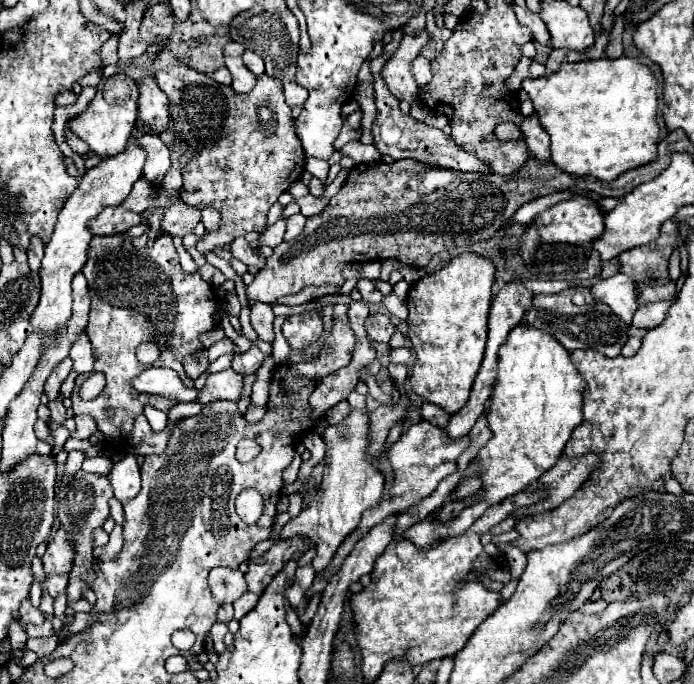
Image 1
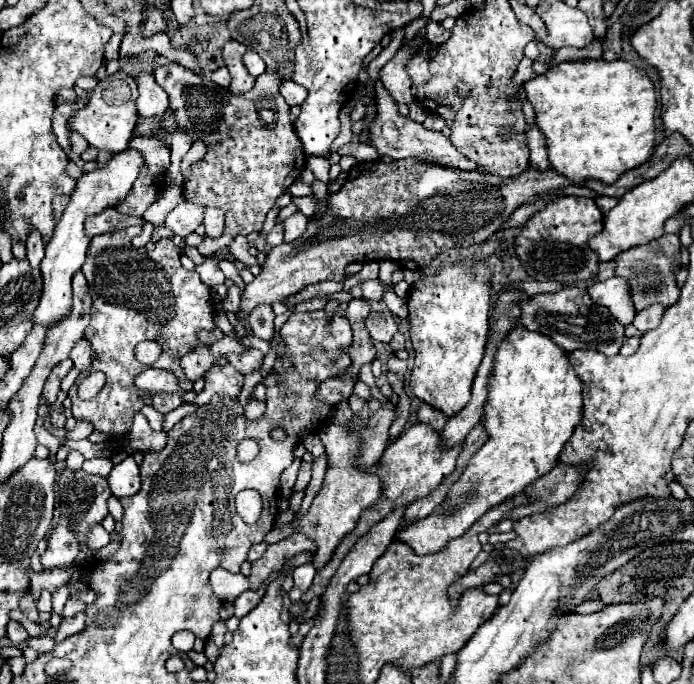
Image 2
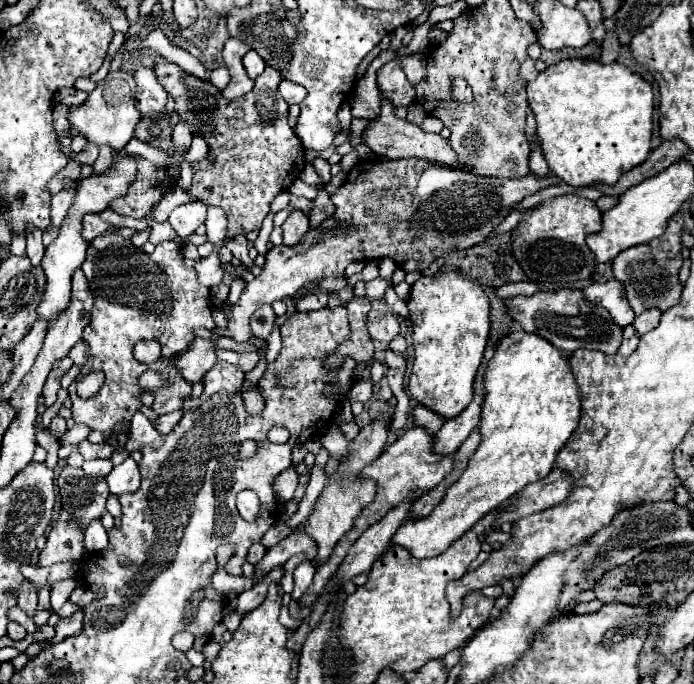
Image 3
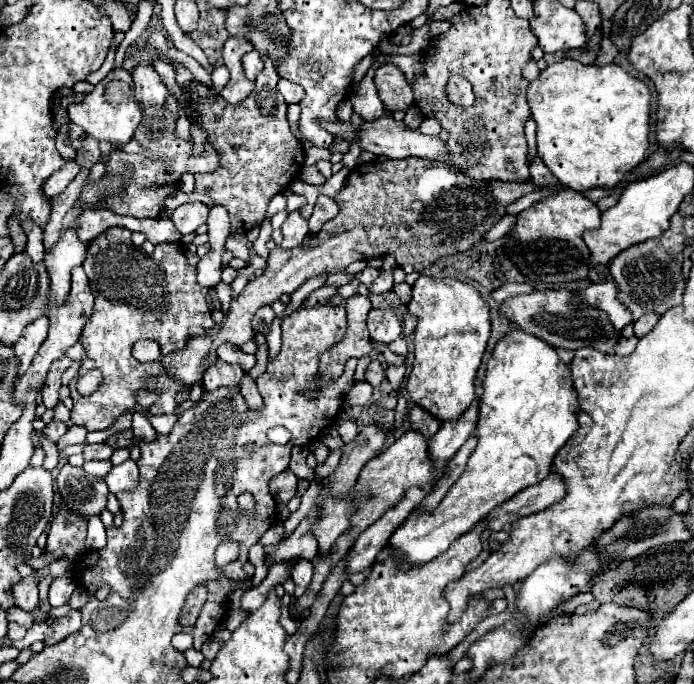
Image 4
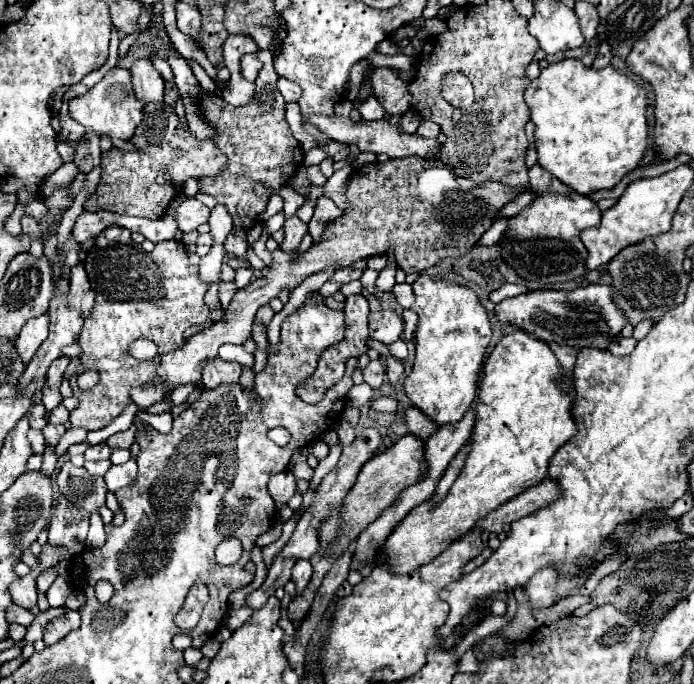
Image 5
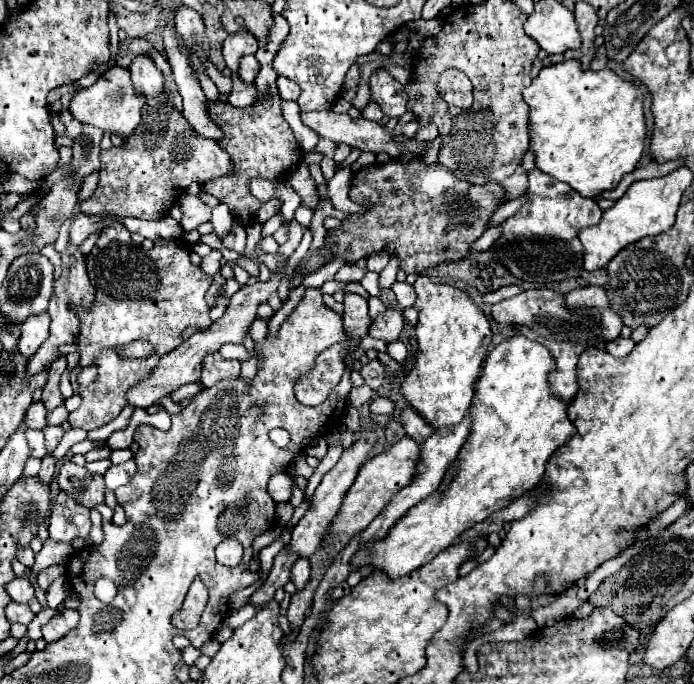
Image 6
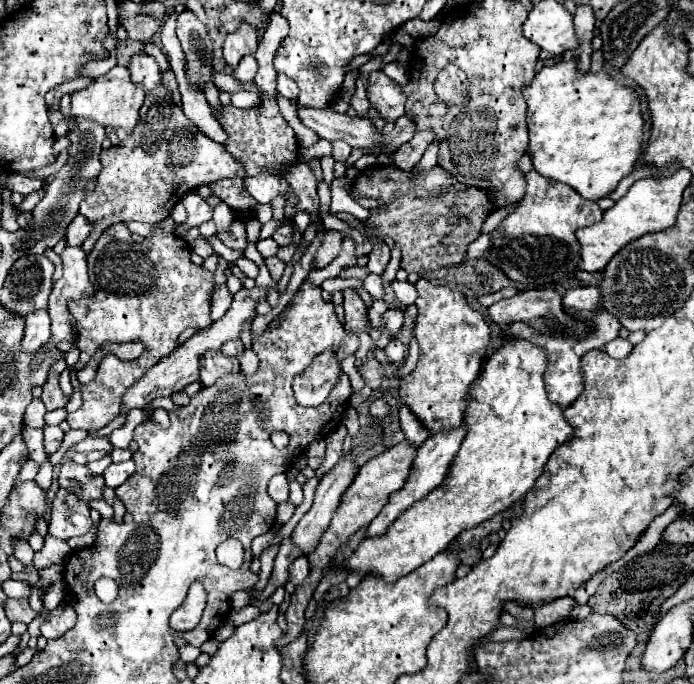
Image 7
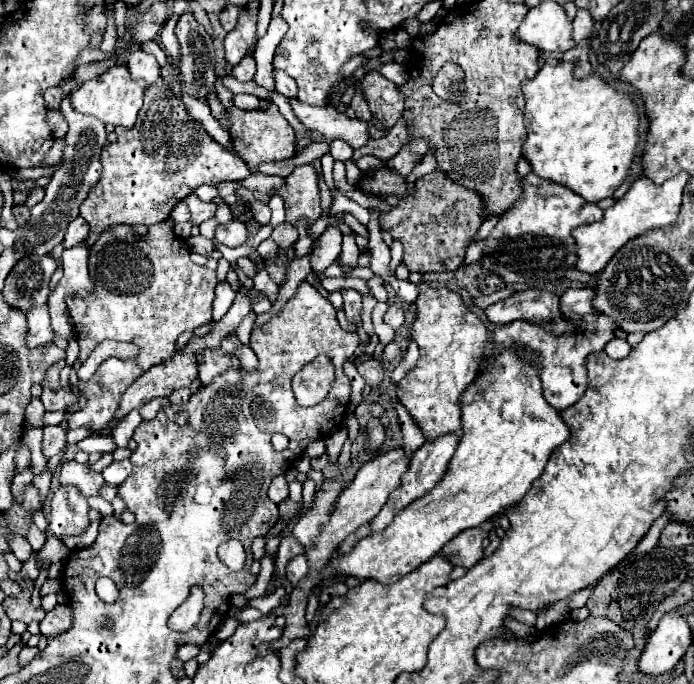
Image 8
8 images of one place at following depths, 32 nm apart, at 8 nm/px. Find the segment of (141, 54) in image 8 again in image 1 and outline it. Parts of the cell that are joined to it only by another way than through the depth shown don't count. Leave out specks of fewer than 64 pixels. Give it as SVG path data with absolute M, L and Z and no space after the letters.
M152 76L140 80L140 98L138 98L138 118L144 124L150 124L154 134L162 134L168 126L168 98L158 88Z

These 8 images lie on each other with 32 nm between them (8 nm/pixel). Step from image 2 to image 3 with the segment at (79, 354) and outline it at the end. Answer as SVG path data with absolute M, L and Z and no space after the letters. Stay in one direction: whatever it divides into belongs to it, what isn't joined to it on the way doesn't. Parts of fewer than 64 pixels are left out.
M79 341L74 345L74 348L70 350L70 358L78 364L78 366L82 366L86 360L89 358L89 350L88 346L85 342Z

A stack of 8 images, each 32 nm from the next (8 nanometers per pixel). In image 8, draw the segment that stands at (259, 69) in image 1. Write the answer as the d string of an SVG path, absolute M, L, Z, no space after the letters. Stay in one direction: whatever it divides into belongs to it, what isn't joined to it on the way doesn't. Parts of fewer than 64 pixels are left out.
M242 58L240 64L234 66L234 70L232 70L230 76L236 78L236 80L240 80L240 82L248 82L248 80L254 78L254 72L256 72L254 58Z

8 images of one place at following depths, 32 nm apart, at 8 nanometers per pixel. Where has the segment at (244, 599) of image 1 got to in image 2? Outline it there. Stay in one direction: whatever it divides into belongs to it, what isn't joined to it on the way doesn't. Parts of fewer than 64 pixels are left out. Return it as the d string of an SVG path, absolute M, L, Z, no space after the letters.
M268 582L260 584L258 590L246 590L246 592L242 592L242 594L236 598L234 608L236 608L236 616L238 616L238 618L246 616L250 610L254 610L254 608L258 606L258 602L262 600L262 596L264 596L264 592L266 592L266 586L268 586Z

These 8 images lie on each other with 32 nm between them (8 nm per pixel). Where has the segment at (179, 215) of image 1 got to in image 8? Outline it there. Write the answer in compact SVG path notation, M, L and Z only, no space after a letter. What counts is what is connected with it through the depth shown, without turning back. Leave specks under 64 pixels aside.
M196 194L186 196L184 202L188 204L188 208L190 208L190 212L192 212L192 220L190 220L192 224L202 224L204 220L212 218L214 212L216 212L216 208L218 208L214 202L202 202Z

